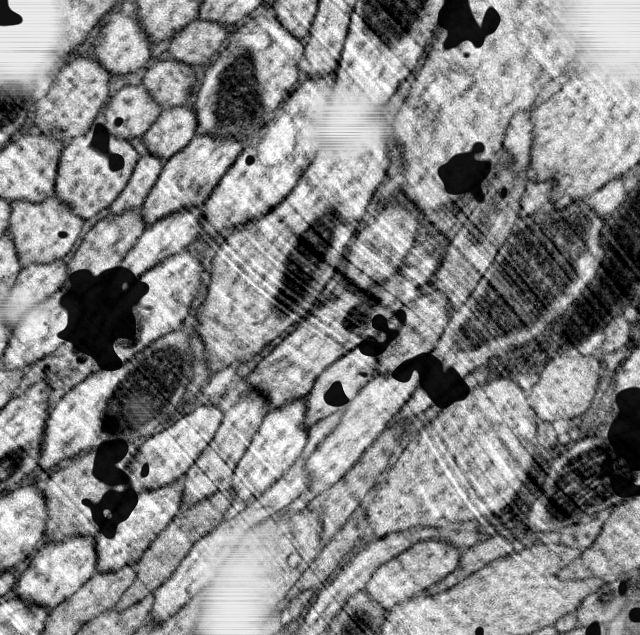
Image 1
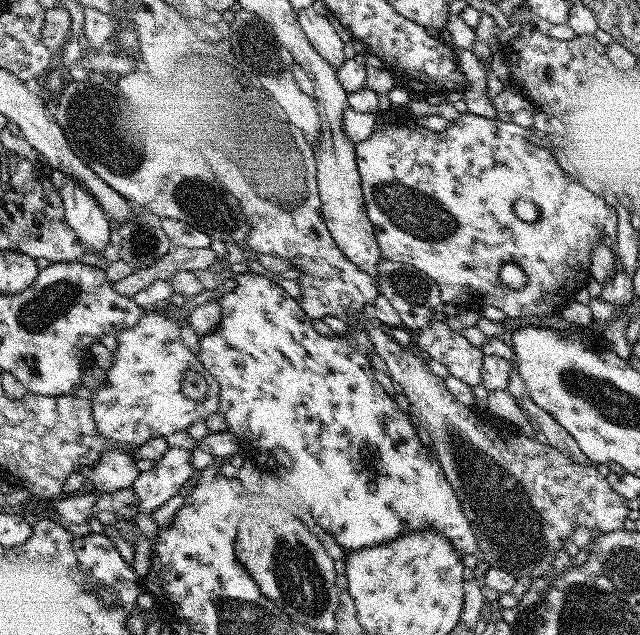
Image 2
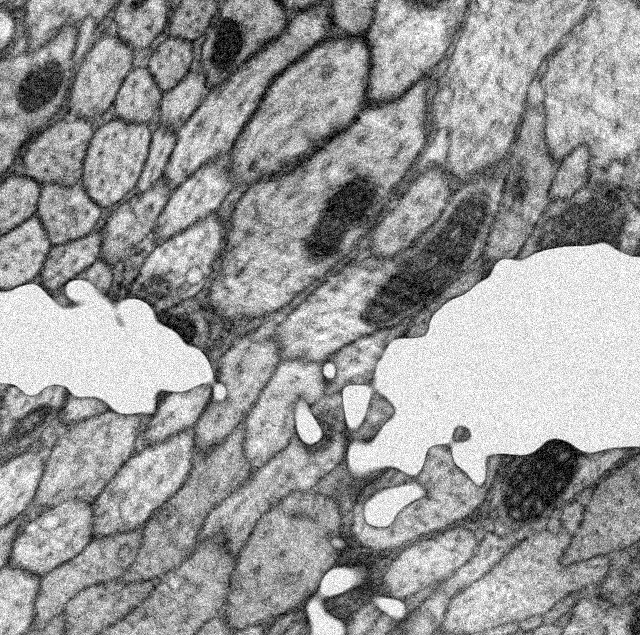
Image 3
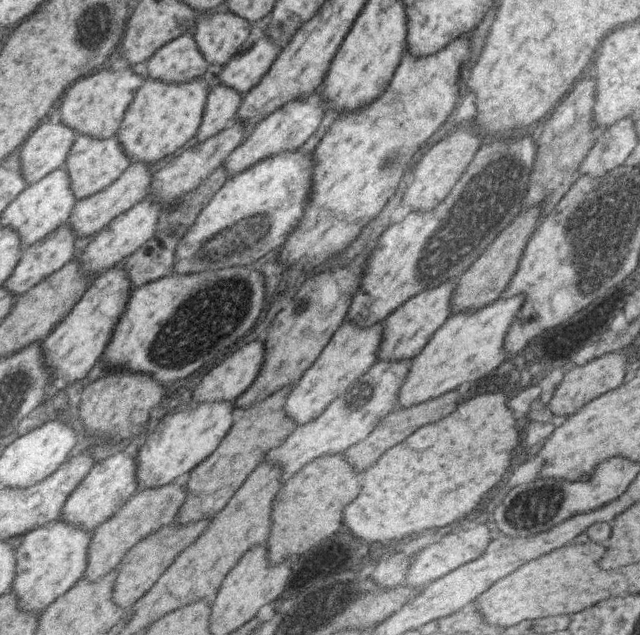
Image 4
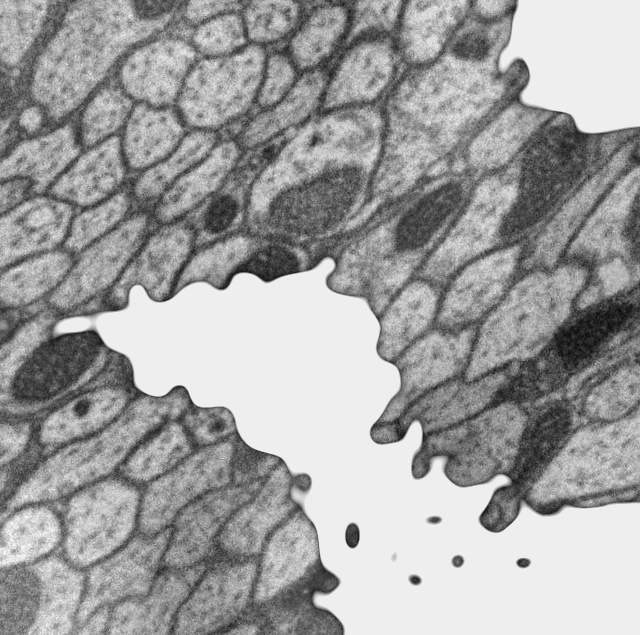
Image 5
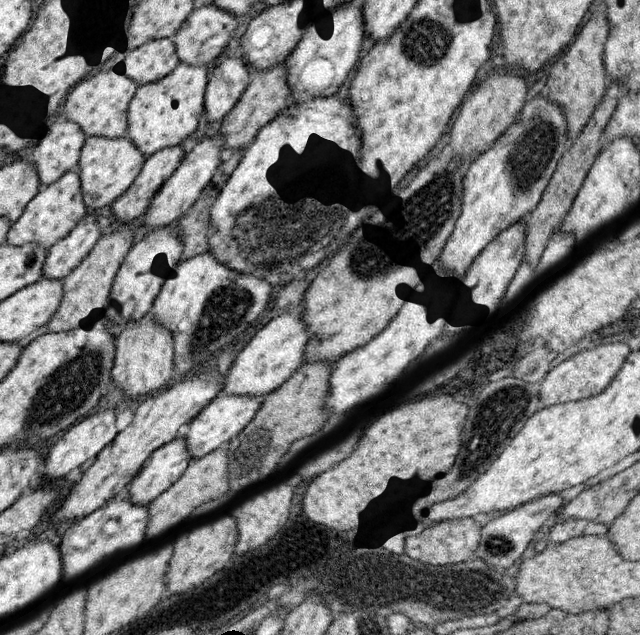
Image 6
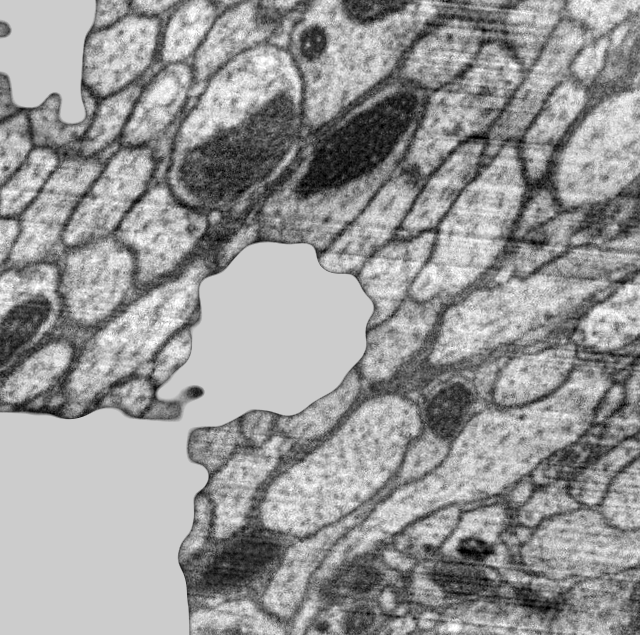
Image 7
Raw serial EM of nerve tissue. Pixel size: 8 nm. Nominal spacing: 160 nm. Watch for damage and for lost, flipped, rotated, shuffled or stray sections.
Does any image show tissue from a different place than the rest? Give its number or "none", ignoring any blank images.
2

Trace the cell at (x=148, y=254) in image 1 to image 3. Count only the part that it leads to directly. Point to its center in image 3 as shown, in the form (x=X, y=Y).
(x=203, y=193)

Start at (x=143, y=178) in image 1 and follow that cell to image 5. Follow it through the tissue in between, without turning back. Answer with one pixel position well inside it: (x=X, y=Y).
(x=279, y=75)

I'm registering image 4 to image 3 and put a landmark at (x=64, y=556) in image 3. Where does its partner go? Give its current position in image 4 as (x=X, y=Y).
(x=90, y=539)

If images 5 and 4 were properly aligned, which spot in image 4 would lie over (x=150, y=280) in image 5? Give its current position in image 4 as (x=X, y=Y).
(x=118, y=293)

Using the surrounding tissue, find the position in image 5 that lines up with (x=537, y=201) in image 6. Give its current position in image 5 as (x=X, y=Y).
(x=585, y=180)

